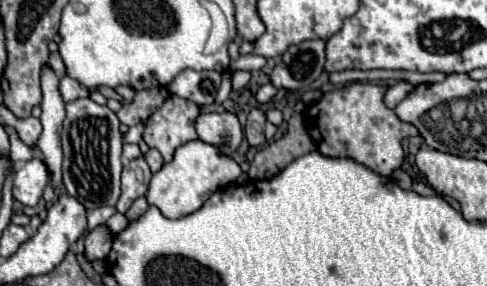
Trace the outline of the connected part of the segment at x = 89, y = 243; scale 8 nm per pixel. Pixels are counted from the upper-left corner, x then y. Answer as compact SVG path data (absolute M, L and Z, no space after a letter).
M97 225L87 237L85 237L85 255L89 261L93 259L105 259L107 253L111 251L113 243L113 233L109 231L107 225Z

